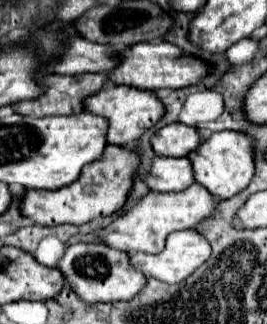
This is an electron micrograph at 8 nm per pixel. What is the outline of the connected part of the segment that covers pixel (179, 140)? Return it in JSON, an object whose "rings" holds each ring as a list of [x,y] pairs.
{"rings":[[[181,123],[165,125],[149,139],[153,151],[163,157],[187,157],[195,147],[199,147],[201,139],[195,127],[187,127]]]}

